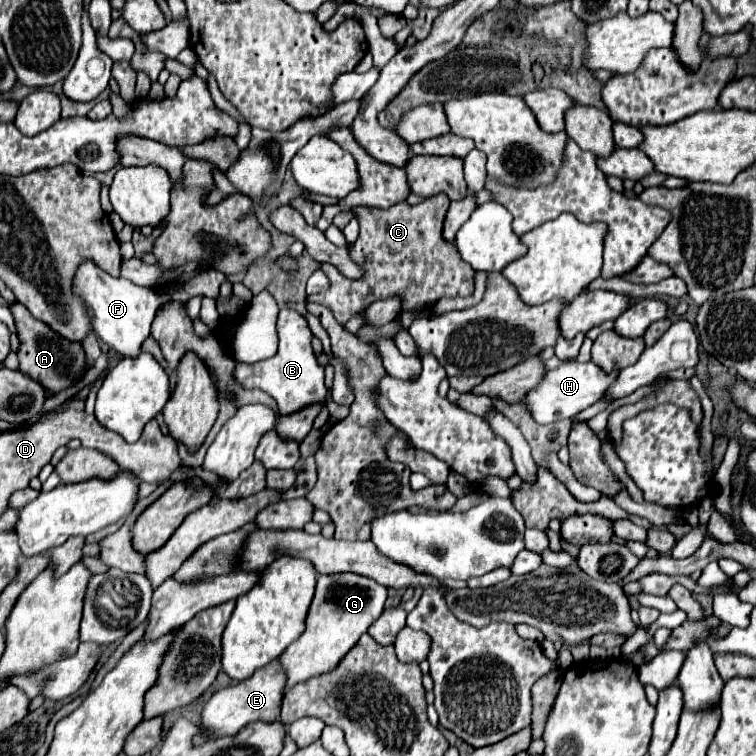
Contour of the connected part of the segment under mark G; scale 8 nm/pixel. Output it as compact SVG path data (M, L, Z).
M356 573L320 575L316 583L316 595L306 619L306 631L280 655L280 663L288 673L286 689L296 685L298 681L306 681L316 673L334 669L340 663L340 657L344 657L344 653L348 653L348 649L356 645L360 635L368 631L372 621L380 617L386 599L388 587L368 577L360 577Z

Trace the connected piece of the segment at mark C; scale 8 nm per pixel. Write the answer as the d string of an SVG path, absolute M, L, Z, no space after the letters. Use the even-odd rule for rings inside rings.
M438 195L414 207L406 201L388 209L354 207L354 215L360 223L360 235L350 249L350 257L358 265L364 265L364 277L360 281L348 281L346 277L340 277L332 265L322 265L322 271L330 279L330 287L326 293L314 293L308 299L312 303L326 305L332 309L336 321L344 323L352 313L392 295L400 295L404 299L404 309L436 303L442 297L470 295L474 291L474 273L464 265L464 261L460 261L454 243L448 243L442 237L448 203L450 201L446 197Z

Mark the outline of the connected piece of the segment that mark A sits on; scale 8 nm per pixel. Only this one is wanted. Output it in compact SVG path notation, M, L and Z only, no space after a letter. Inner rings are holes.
M14 303L12 307L12 315L16 321L16 329L18 329L18 339L20 339L20 371L30 375L34 381L40 381L40 385L48 387L50 391L58 393L66 387L70 387L72 383L76 383L82 375L84 375L84 361L86 361L86 353L82 349L82 345L64 341L60 337L54 339L56 333L52 333L52 329L48 329L48 325L36 321L28 309L24 309L24 305Z

